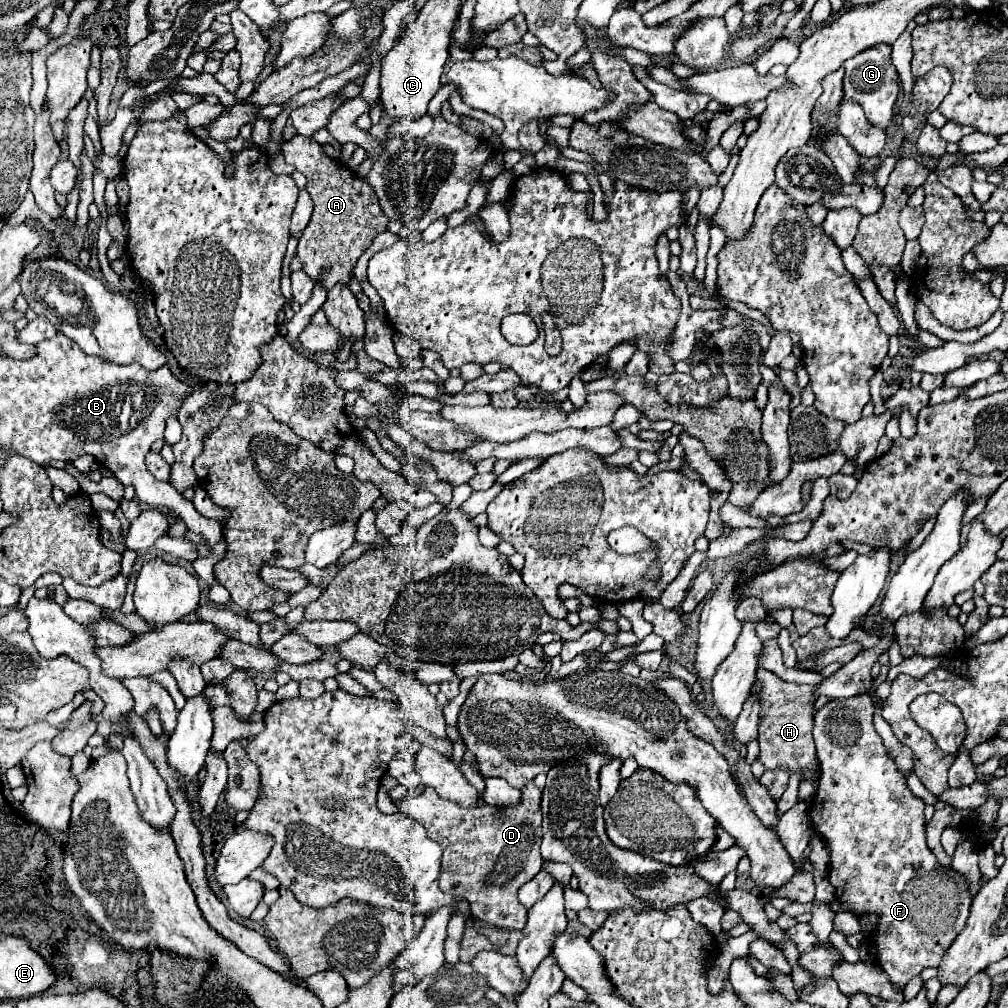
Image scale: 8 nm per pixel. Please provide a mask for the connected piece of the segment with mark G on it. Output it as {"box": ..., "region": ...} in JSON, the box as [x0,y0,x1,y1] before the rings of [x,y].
{"box":[844,45,898,129],"region":[[[876,45],[844,63],[844,99],[858,103],[870,125],[888,129],[892,125],[892,111],[898,99],[898,73],[890,61],[890,45]]]}

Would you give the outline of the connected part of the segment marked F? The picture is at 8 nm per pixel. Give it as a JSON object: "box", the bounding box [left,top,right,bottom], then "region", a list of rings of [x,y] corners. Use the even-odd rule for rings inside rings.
{"box":[810,695,972,989],"region":[[[856,695],[856,697],[848,697],[848,699],[832,699],[828,701],[814,717],[814,743],[816,743],[816,757],[820,761],[820,779],[818,779],[818,793],[812,801],[810,807],[810,817],[812,817],[812,825],[816,829],[818,835],[822,835],[830,847],[830,883],[836,889],[836,899],[840,903],[844,903],[848,907],[848,911],[856,917],[862,915],[876,915],[876,927],[870,933],[868,941],[872,943],[872,947],[878,953],[880,965],[886,971],[886,975],[892,979],[892,983],[898,989],[904,989],[906,983],[916,977],[924,967],[938,967],[940,959],[944,957],[944,953],[948,951],[950,943],[956,939],[956,935],[964,929],[966,919],[968,919],[968,911],[970,911],[970,903],[972,903],[972,893],[970,893],[970,883],[964,875],[960,875],[954,869],[946,869],[938,863],[938,859],[934,857],[934,853],[928,849],[926,845],[926,837],[924,837],[924,801],[918,799],[904,781],[904,775],[898,771],[898,767],[894,765],[894,761],[888,757],[880,735],[874,729],[872,723],[872,715],[874,715],[874,705],[872,705],[872,697],[870,695]]]}

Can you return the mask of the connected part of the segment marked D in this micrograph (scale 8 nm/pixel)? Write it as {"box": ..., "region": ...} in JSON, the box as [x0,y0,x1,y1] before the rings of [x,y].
{"box":[398,781,542,929],"region":[[[530,781],[522,789],[522,795],[524,797],[516,807],[500,809],[502,815],[486,805],[462,811],[458,803],[442,799],[432,787],[426,787],[416,797],[408,795],[402,801],[402,807],[398,807],[410,819],[422,823],[428,835],[442,845],[440,889],[466,899],[476,919],[508,929],[524,929],[528,911],[518,903],[516,891],[542,869],[542,789]]]}

